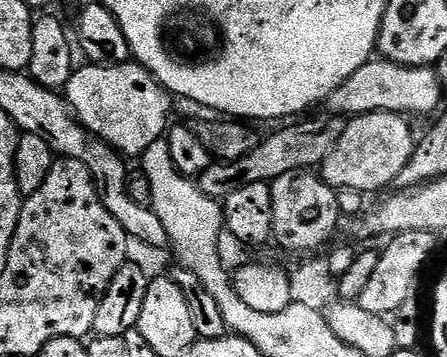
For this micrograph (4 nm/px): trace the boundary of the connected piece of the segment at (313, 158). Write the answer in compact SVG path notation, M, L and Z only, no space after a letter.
M322 117L313 118L309 122L295 120L284 125L287 126L284 130L279 130L276 134L269 135L268 138L264 137L259 145L250 150L241 160L236 162L216 161L197 179L199 191L209 198L226 200L234 190L245 188L245 184L257 184L258 182L270 184L289 172L314 171L322 167L325 156L329 156L329 152L333 150L333 144L337 144L337 140L341 138L345 125L342 117Z

